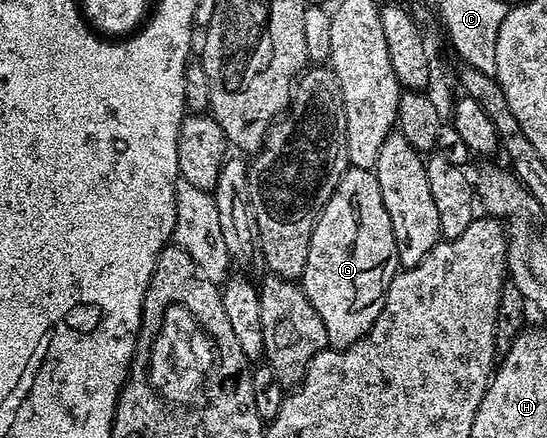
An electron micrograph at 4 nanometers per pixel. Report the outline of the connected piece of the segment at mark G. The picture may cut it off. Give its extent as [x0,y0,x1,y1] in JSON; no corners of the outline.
[300,166,400,348]

